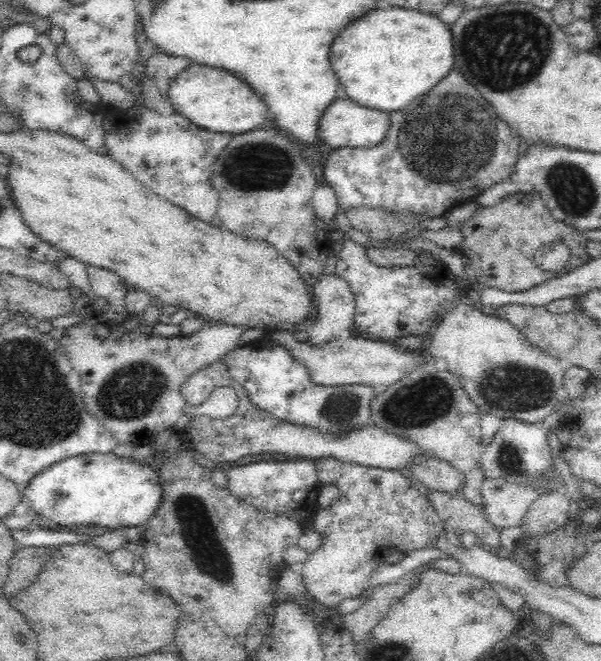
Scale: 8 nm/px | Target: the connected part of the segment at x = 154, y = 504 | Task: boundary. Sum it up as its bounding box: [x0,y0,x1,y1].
[21,454,162,529]

